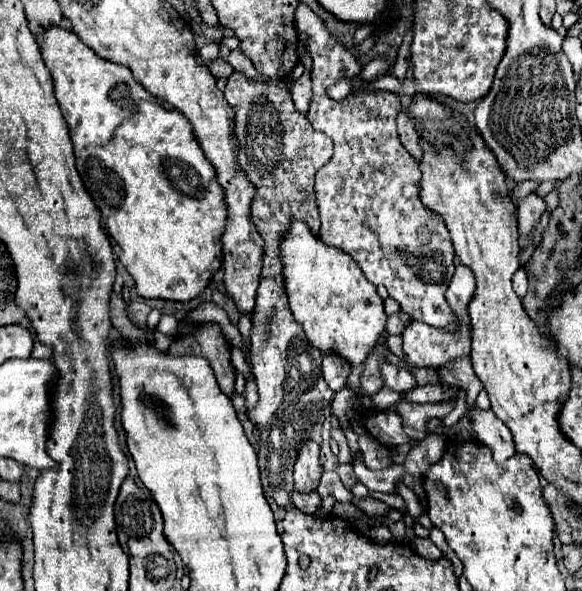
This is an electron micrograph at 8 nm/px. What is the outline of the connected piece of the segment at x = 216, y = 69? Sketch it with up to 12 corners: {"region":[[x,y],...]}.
{"region":[[221,58],[209,62],[213,78],[227,78],[233,72],[229,62]]}

